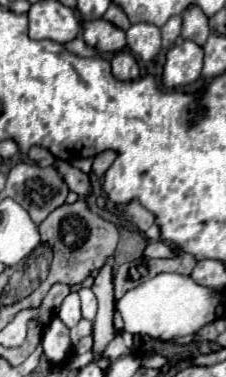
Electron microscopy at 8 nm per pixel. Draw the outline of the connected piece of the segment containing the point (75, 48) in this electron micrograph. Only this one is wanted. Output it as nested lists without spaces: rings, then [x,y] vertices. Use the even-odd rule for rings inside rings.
[[[76,38],[76,40],[72,40],[72,42],[64,44],[64,46],[66,46],[66,50],[70,50],[70,52],[74,52],[78,56],[96,56],[96,54],[100,54],[96,48],[90,48],[84,42],[84,38]]]

